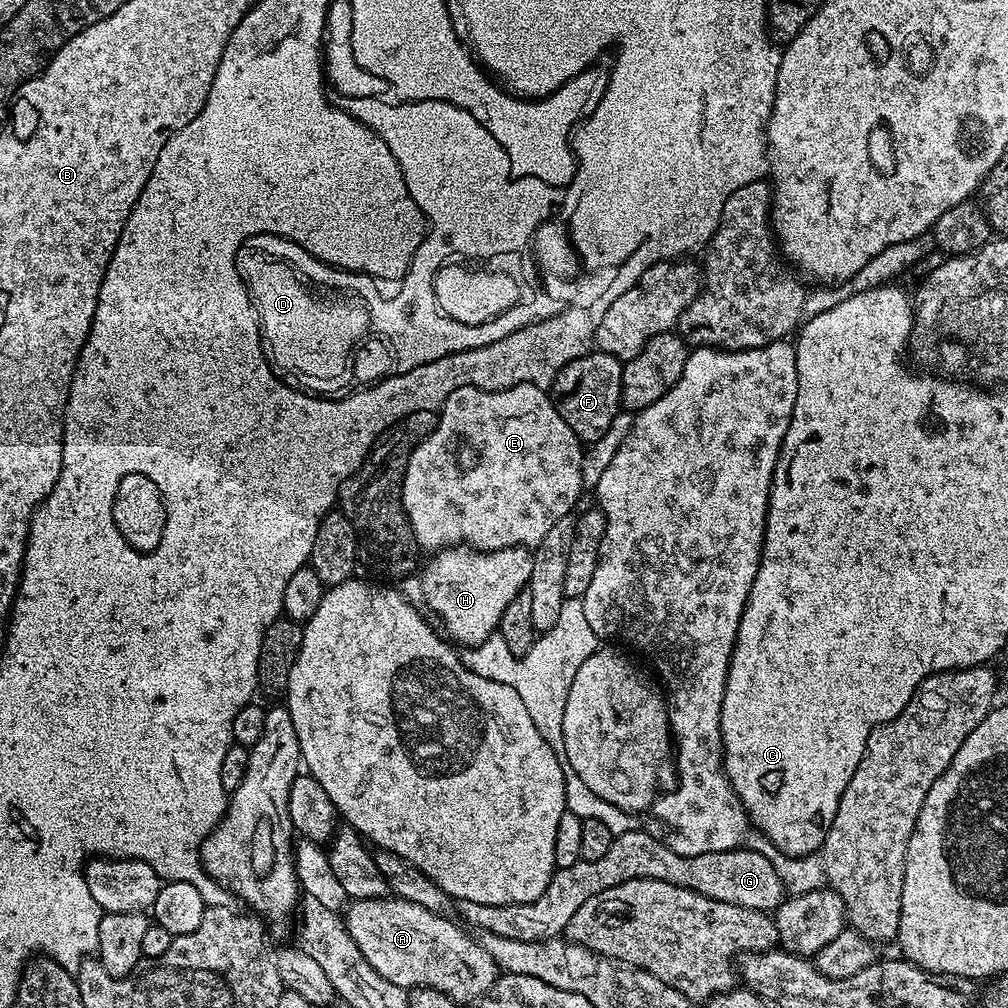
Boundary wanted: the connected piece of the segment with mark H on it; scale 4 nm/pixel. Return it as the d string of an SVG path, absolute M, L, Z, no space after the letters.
M467 546L442 548L439 552L427 557L428 565L425 566L424 573L422 573L423 568L419 573L418 579L423 603L428 603L429 610L444 623L443 631L457 645L459 645L458 643L460 646L481 644L499 629L500 619L506 606L510 606L510 602L514 602L518 593L527 589L532 558L533 553L526 548L503 548L493 552L481 552L479 548Z

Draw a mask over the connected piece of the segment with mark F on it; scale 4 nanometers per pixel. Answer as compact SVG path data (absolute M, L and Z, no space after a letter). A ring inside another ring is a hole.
M599 350L587 352L582 358L562 366L562 370L554 378L550 395L558 414L562 414L562 422L574 430L574 434L585 445L594 443L614 422L614 418L622 410L620 395L622 394L623 363L610 354Z

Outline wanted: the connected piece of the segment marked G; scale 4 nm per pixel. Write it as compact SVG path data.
M637 830L615 837L610 851L603 858L581 859L574 866L557 868L552 873L552 880L546 890L542 890L542 894L538 894L534 902L486 906L477 900L458 900L455 901L454 912L456 908L455 915L469 929L480 928L481 933L516 938L518 942L554 940L567 933L570 918L574 918L574 914L578 914L580 907L590 902L594 894L602 894L602 890L610 890L631 880L670 882L674 886L689 888L691 892L697 892L706 898L730 902L739 908L753 908L765 914L771 913L786 899L782 878L778 878L774 866L770 866L770 861L762 858L762 854L746 846L714 854L683 856L662 846L662 842L654 839L647 830Z

